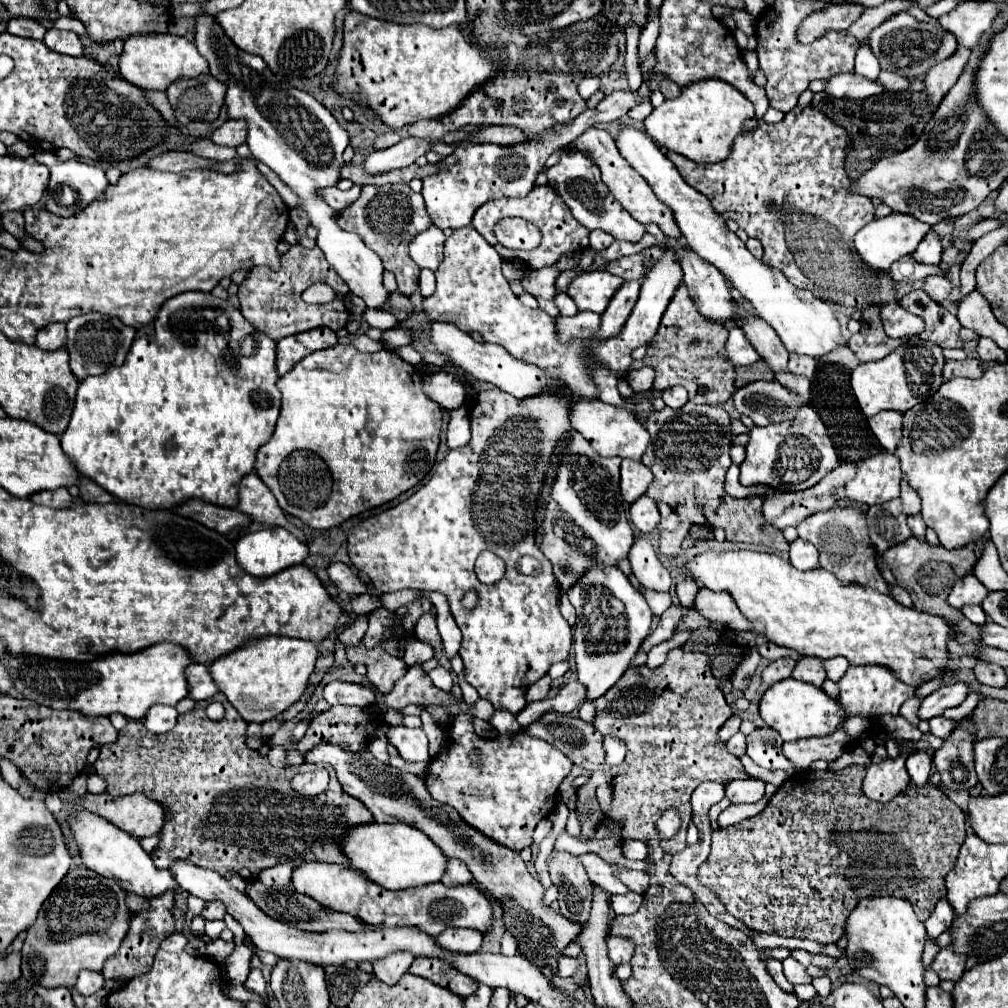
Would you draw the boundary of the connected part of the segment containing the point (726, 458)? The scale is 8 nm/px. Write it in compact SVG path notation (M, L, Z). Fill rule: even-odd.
M686 403L680 409L664 407L646 417L644 427L650 433L652 449L642 457L642 463L654 473L654 481L646 489L646 495L654 501L668 503L680 517L680 525L674 531L660 533L660 555L672 559L680 555L680 545L690 525L720 527L726 531L728 541L766 545L776 551L788 551L788 541L782 531L768 525L762 515L762 497L752 495L746 499L732 499L724 491L724 475L730 467L730 415L722 405L696 405Z

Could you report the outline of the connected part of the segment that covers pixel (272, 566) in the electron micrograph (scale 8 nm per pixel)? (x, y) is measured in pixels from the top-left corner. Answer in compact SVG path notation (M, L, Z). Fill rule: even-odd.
M274 527L274 529L260 529L254 533L244 533L236 543L236 557L238 557L240 567L244 567L250 575L270 577L286 567L302 563L308 557L308 547L284 527Z

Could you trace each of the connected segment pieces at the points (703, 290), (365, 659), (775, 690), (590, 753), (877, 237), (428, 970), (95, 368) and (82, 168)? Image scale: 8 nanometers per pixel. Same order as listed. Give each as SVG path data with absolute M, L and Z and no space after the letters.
M678 249L678 255L684 271L684 285L688 287L690 299L694 301L700 315L720 325L732 321L736 313L724 275L712 263L696 257L692 251Z
M362 645L348 647L346 655L352 665L362 663L368 667L366 677L372 683L372 687L378 689L380 693L388 693L408 669L402 659L388 655L380 645L374 649L364 649Z
M782 679L774 683L760 701L762 719L782 735L784 741L796 741L804 737L826 737L844 719L844 709L840 709L836 699L830 699L820 687L808 685L796 679Z
M546 713L544 717L540 717L534 725L530 725L530 727L526 727L524 729L526 733L530 733L530 735L534 735L534 737L540 737L540 739L544 739L546 743L550 743L550 745L554 745L558 751L562 751L574 765L580 765L580 767L584 767L584 769L590 769L590 771L598 771L598 769L602 769L602 771L606 771L610 777L618 777L618 775L624 775L626 773L626 765L622 763L622 765L618 765L618 767L606 767L604 765L604 745L602 745L602 741L604 741L604 735L600 735L596 729L594 729L594 725L592 723L586 723L586 721L582 721L582 719L578 719L578 717L562 717L560 713Z
M892 211L888 217L870 221L864 229L860 229L854 237L854 245L858 255L868 267L888 271L894 261L898 261L904 255L912 255L918 247L918 243L924 239L924 235L930 231L930 225L924 225L922 221L916 221L914 217L908 217L904 213Z
M416 957L410 965L410 973L448 989L462 999L472 995L478 985L476 981L472 981L472 977L460 973L450 961L442 961L438 957Z
M102 313L78 315L66 325L68 325L68 347L66 349L70 353L70 369L80 381L90 375L102 375L110 367L122 365L136 337L134 327L128 327L120 319L106 317Z
M40 151L34 157L50 169L50 185L48 185L48 201L46 201L46 209L50 213L64 215L64 217L78 213L84 207L88 207L94 199L102 197L104 189L108 187L108 179L104 175L104 169L100 169L96 165L88 165L88 163L82 163L76 159L60 161L56 157L56 153L52 153L52 151Z

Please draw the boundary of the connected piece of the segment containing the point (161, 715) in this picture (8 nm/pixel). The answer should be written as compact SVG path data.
M152 705L144 715L144 725L148 731L160 735L160 733L168 733L176 725L176 717L178 717L178 711L174 707Z

